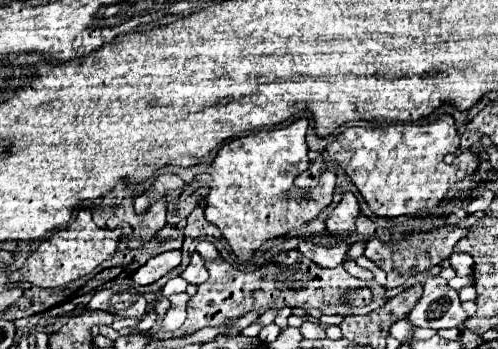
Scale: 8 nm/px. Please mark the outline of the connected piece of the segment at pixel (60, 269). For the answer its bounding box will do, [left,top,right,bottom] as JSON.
[21,208,123,288]

